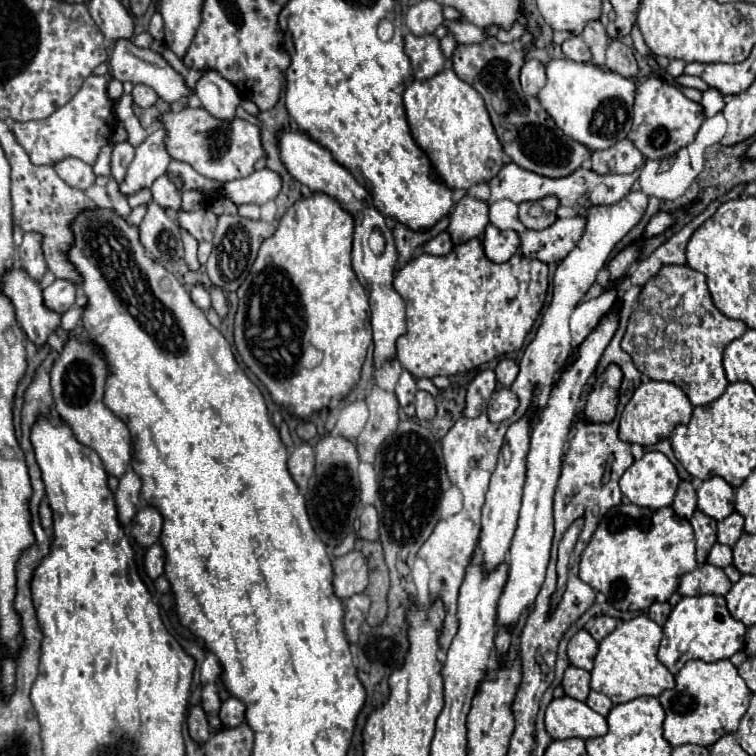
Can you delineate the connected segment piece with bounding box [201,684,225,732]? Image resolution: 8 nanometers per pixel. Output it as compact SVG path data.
M207 684L203 686L203 694L201 694L201 704L207 712L207 720L211 724L211 728L215 732L221 732L225 726L219 720L219 708L221 708L221 700L219 700L219 692L215 684Z

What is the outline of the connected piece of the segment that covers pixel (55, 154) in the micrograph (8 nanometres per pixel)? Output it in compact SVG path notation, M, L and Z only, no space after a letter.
M91 74L85 78L81 92L77 92L63 108L53 112L47 120L37 122L15 122L13 134L17 142L29 154L33 164L41 166L55 166L65 158L79 158L85 164L95 164L95 158L103 144L107 144L111 130L115 128L115 114L113 114L113 100L107 94L107 84L111 76L95 76Z

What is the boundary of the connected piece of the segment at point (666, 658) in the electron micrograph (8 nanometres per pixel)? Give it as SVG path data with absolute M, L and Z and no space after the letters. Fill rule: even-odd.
M687 596L673 608L663 626L663 640L657 658L671 674L677 674L687 660L717 662L723 658L731 658L743 648L745 632L747 626L731 618L723 596Z

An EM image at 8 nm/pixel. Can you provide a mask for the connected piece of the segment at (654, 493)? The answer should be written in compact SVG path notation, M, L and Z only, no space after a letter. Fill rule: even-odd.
M647 452L647 454L643 454L643 458L641 460L635 460L625 470L625 474L619 480L621 492L623 492L623 496L627 496L629 502L633 502L637 506L647 506L651 510L659 510L659 508L671 506L673 504L673 498L675 498L677 484L679 484L677 470L669 462L669 458L665 454L661 454L661 452Z

